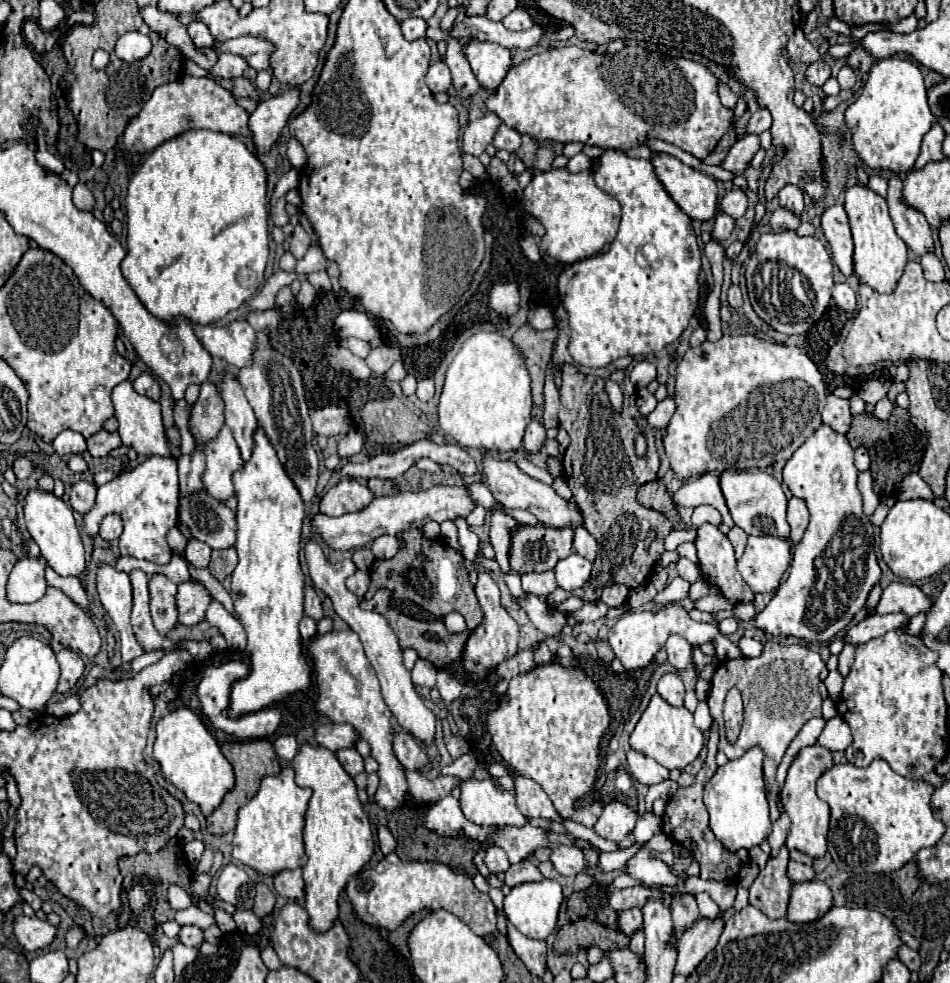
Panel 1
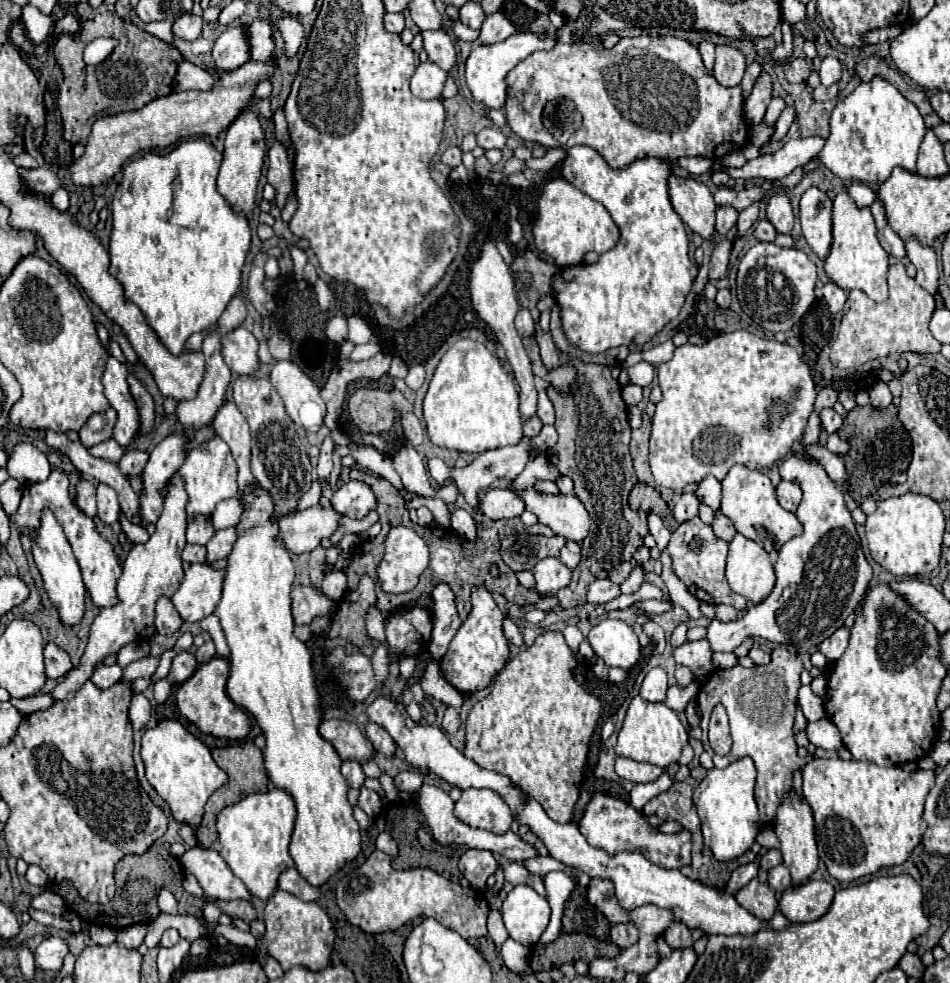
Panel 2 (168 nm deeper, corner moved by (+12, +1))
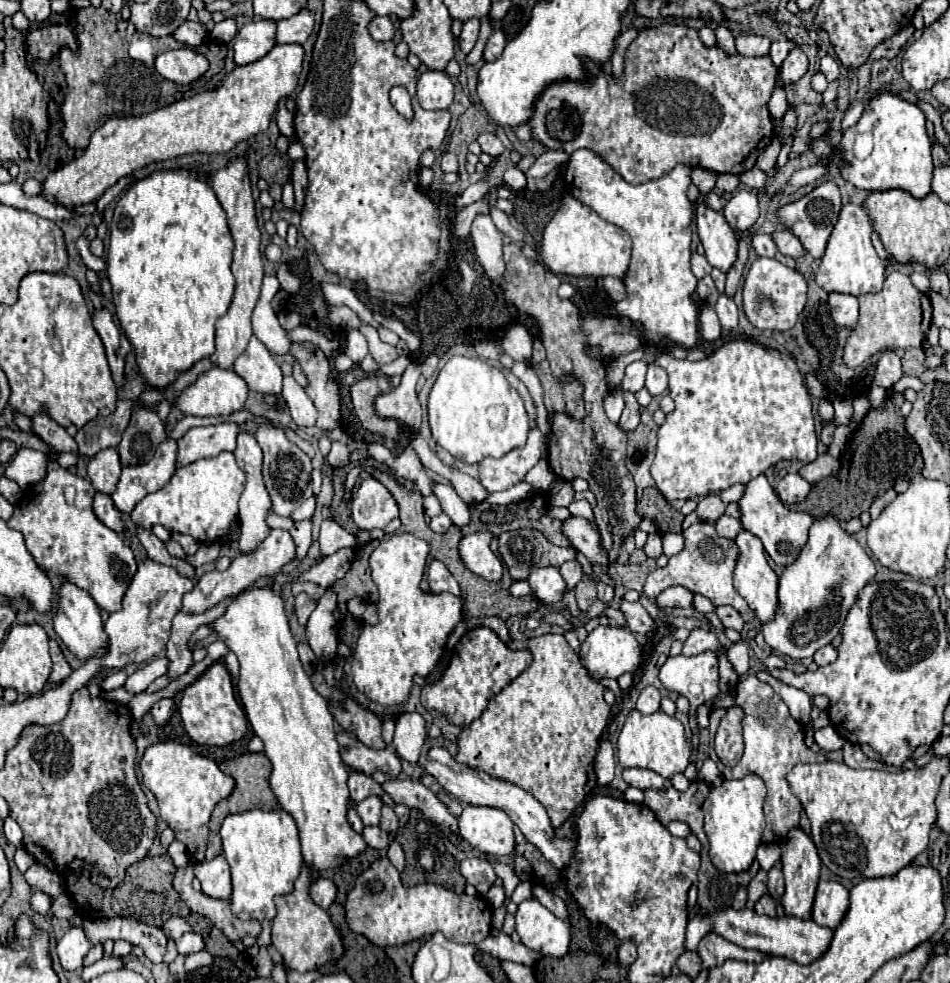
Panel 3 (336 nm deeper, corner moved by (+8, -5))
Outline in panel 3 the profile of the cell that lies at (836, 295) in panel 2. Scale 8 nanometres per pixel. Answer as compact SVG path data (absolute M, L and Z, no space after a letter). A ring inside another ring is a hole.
M831 293L829 309L831 309L831 317L837 327L847 327L847 329L857 327L857 317L859 317L857 297L843 295L843 293Z

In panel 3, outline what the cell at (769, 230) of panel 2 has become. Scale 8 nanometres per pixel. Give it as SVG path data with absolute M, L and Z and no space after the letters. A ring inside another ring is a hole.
M757 233L753 237L753 249L759 257L775 257L777 253L775 241L771 239L771 235L765 235L765 233Z

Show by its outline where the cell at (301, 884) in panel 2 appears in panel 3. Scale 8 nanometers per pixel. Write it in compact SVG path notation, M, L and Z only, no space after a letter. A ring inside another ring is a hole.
M321 877L311 885L311 897L321 909L329 909L329 905L337 897L337 887L335 887L335 883L331 879Z

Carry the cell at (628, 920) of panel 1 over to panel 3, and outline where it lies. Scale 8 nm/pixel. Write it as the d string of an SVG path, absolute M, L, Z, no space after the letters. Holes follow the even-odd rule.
M623 943L623 945L619 947L619 963L625 965L625 967L629 967L635 959L637 959L637 949L635 949L635 945L633 945L633 943Z

